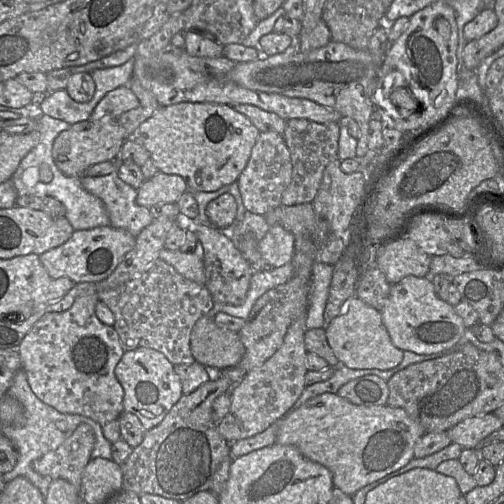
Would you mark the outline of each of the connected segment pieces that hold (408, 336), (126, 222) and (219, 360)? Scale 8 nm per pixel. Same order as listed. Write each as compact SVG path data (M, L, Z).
M407 276L399 283L393 284L380 312L392 343L402 351L416 354L435 354L451 348L466 330L454 307L438 298L434 285L427 277Z
M116 171L98 177L83 175L81 184L103 202L111 226L136 237L152 222L149 209L136 203L137 189L123 182Z
M208 315L195 322L190 349L195 360L209 369L237 366L245 354L239 333L218 326Z

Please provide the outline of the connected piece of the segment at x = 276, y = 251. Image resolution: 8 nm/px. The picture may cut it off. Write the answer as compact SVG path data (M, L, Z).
M282 225L271 226L259 241L258 249L265 264L270 268L281 267L292 262L296 237Z

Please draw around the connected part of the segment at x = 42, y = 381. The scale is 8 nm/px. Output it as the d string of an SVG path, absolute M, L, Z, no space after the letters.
M97 294L77 298L64 312L43 315L18 346L21 368L26 372L29 386L39 400L66 414L79 414L104 425L118 419L123 413L124 390L115 376L115 367L124 354L117 331L102 323L95 313L99 302Z

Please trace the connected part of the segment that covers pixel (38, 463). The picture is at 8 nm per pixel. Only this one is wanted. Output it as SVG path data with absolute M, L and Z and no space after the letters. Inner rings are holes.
M85 423L79 424L56 450L35 460L32 468L41 476L52 480L67 480L81 493L82 473L91 459L94 444L95 434L92 427Z

